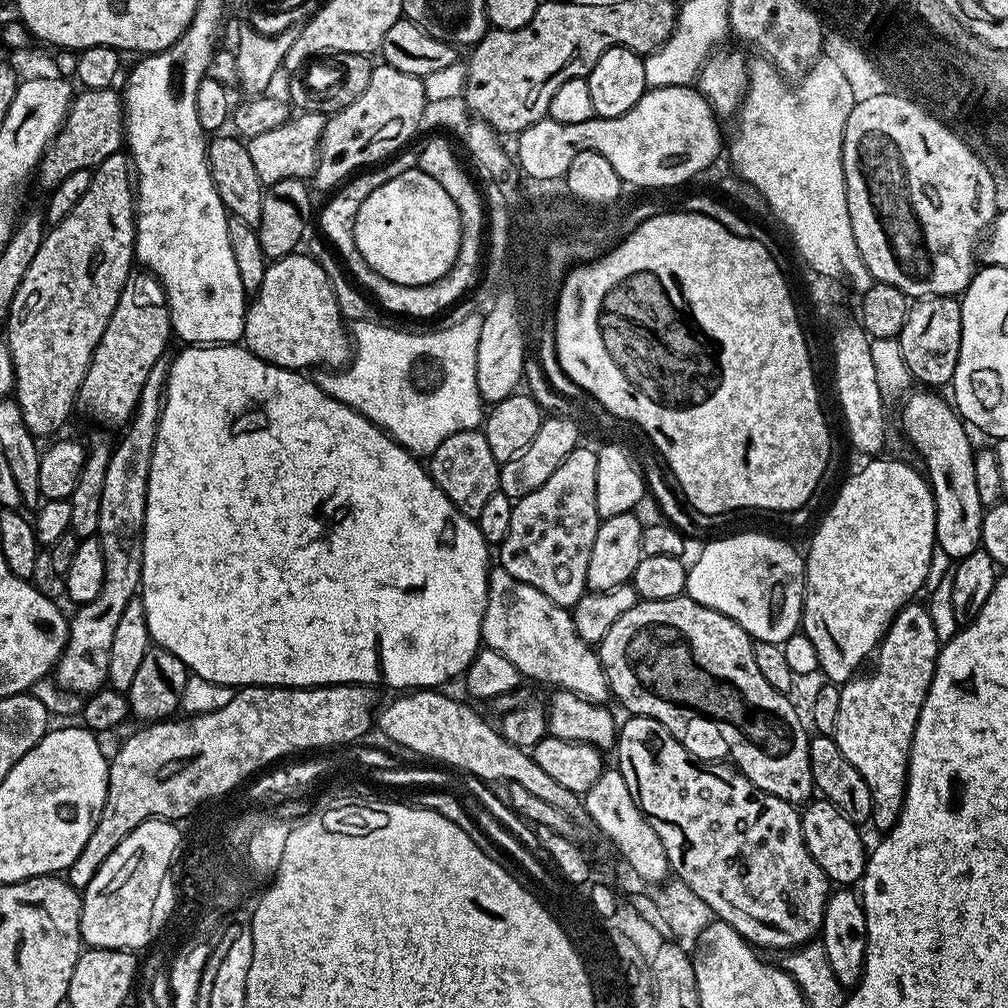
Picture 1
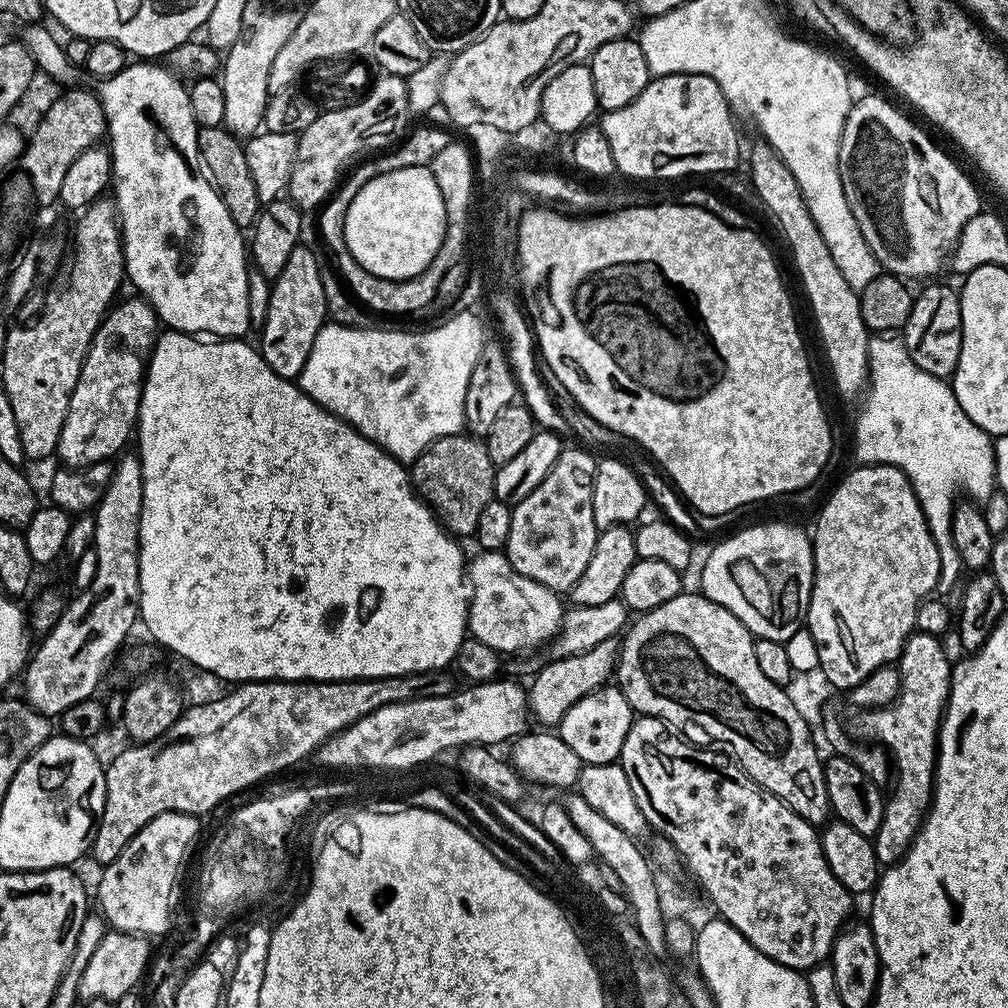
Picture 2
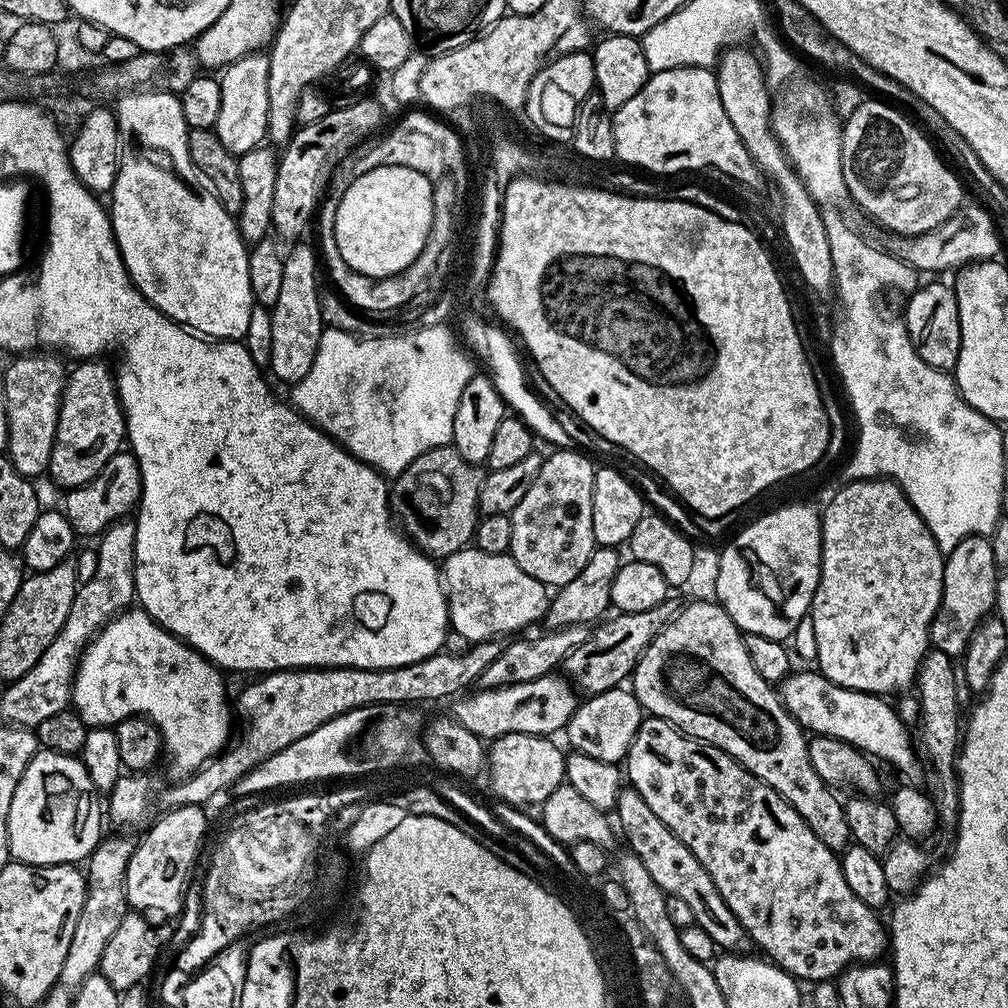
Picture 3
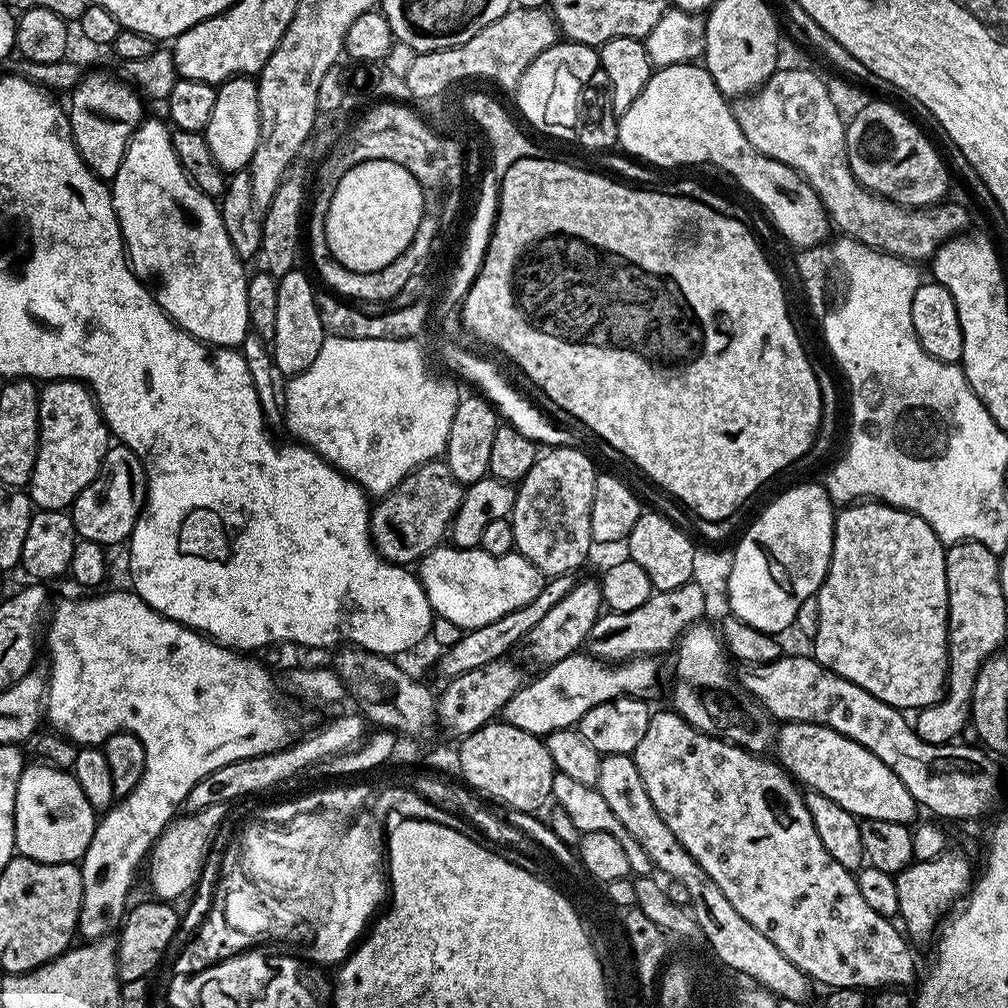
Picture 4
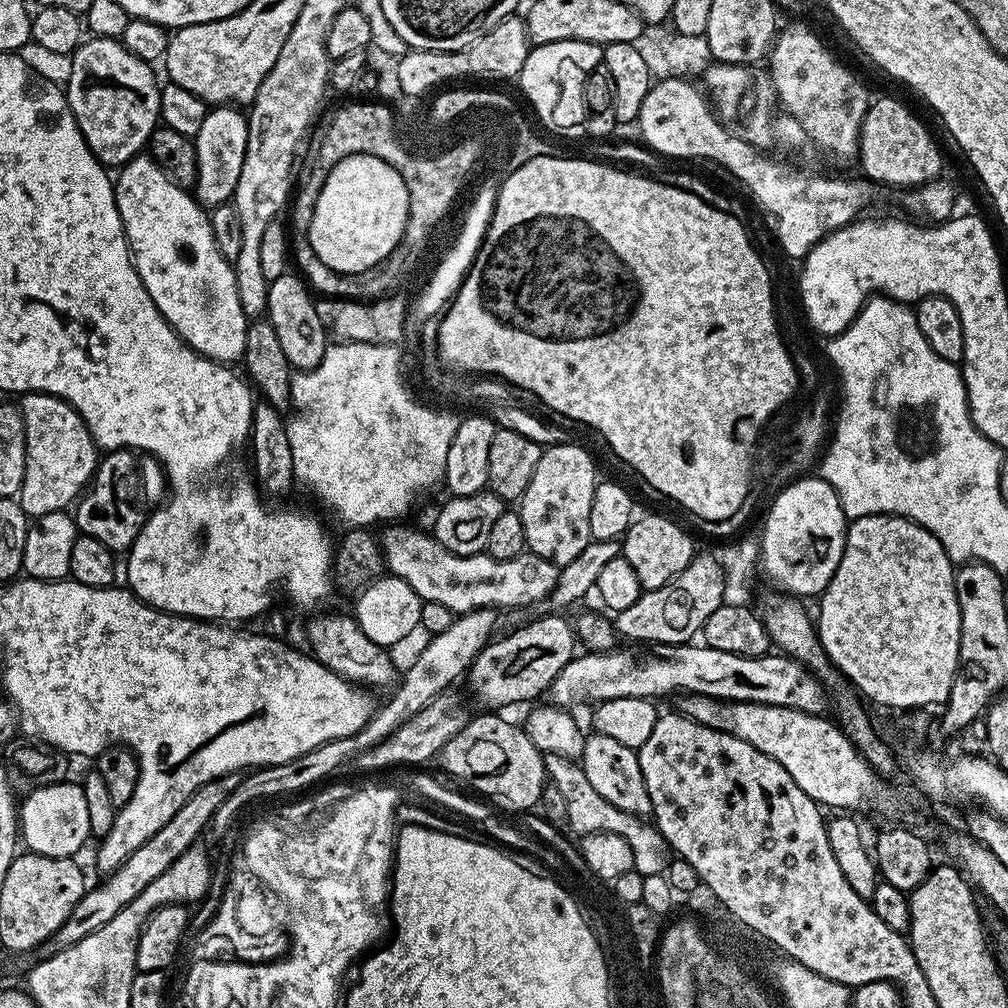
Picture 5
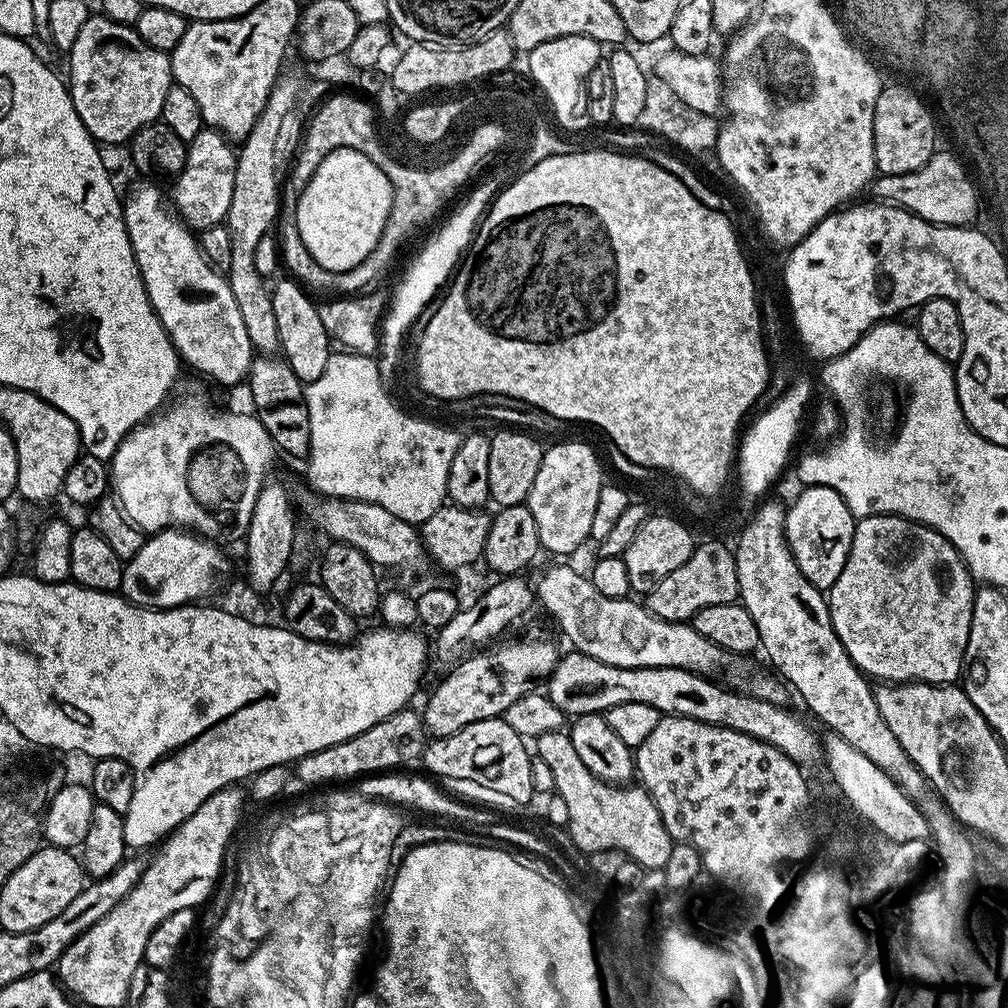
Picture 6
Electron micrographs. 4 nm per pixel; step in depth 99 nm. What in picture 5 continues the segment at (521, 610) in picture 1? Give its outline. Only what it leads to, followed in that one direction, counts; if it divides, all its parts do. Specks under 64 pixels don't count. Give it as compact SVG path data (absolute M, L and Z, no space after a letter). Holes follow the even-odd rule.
M388 526L388 528L382 535L379 537L380 547L384 550L384 563L386 565L387 571L391 573L391 575L398 577L402 582L406 582L410 585L412 589L418 595L420 595L421 601L429 600L430 602L442 602L442 606L450 606L450 610L457 614L463 614L466 612L477 612L479 608L490 608L501 610L500 608L524 608L527 604L537 604L539 605L541 601L543 601L544 597L549 596L554 590L554 586L556 585L556 579L560 574L559 567L555 564L551 564L549 560L546 558L542 558L541 556L534 556L531 554L521 554L515 556L514 558L510 558L509 560L496 560L494 557L481 554L478 556L459 556L458 554L454 554L450 550L446 550L446 546L442 546L439 542L436 541L435 535L429 534L428 536L424 532L419 532L416 528L392 528L396 526Z

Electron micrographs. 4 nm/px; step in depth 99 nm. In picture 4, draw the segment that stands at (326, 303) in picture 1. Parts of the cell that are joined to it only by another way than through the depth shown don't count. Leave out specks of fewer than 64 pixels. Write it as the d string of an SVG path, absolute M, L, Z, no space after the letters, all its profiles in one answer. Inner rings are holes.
M294 270L290 274L279 277L278 290L278 326L274 338L270 341L272 361L275 371L284 378L291 378L302 374L318 358L322 350L322 342L326 333L322 326L322 318L318 318L316 292L308 281L308 276L301 270Z

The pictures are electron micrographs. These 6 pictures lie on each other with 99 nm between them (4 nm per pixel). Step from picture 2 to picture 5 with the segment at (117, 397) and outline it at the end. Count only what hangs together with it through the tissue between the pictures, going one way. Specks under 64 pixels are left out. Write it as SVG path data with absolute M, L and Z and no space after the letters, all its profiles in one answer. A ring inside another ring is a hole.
M25 392L18 403L26 426L26 478L18 497L20 508L29 518L63 512L87 489L98 467L94 438L78 410L62 398Z

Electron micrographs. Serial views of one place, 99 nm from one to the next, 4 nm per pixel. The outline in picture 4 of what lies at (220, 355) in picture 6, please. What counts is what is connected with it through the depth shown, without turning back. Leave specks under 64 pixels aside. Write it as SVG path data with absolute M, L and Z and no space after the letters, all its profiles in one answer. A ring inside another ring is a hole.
M148 118L141 123L130 138L118 174L110 181L112 205L124 236L128 262L138 279L150 282L160 309L178 327L209 346L236 348L250 333L245 265L227 236L217 201L192 185L186 170L182 170L182 164L178 162L178 154L172 149L169 125L161 120Z

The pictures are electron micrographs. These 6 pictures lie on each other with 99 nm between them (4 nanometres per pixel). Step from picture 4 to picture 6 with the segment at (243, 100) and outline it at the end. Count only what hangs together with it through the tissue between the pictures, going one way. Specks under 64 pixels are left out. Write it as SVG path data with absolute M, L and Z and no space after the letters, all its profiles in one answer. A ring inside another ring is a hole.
M205 127L188 144L186 166L176 175L171 185L170 204L193 230L203 230L223 225L228 218L230 198L234 198L234 174L236 173L236 153L227 136Z

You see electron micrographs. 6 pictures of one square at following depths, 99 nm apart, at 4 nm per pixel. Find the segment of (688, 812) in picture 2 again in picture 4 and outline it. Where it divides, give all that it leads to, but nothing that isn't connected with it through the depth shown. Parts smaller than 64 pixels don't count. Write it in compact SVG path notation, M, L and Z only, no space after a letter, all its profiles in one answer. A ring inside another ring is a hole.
M658 710L652 712L650 718L650 726L646 726L646 735L642 737L642 742L638 742L634 753L634 759L638 766L638 774L642 778L642 782L646 786L646 794L650 794L650 802L654 802L654 810L658 810L658 814L662 818L662 822L666 822L666 826L670 826L670 830L674 830L674 838L678 838L678 842L682 842L682 846L686 850L690 850L690 854L694 858L694 862L698 862L698 866L702 866L702 870L706 870L706 874L710 874L710 878L714 878L714 882L718 885L718 890L722 890L722 894L726 894L726 899L730 902L730 906L734 906L734 910L738 910L738 914L742 914L742 918L746 918L746 922L750 922L750 926L754 926L755 929L760 930L766 938L770 939L774 946L778 948L798 968L798 970L805 973L808 976L809 981L815 982L816 980L820 984L825 984L825 989L835 990L837 988L858 988L861 990L880 990L885 986L888 988L900 988L901 986L908 986L904 984L915 985L918 980L918 972L916 976L916 960L912 957L913 945L906 939L905 933L901 931L899 927L895 928L893 921L889 917L877 914L873 908L866 903L862 898L862 890L858 890L856 885L856 876L853 873L847 872L842 866L838 866L838 862L834 862L834 858L830 858L830 854L826 854L826 846L822 846L822 838L818 838L818 830L814 830L814 822L810 818L810 810L806 806L801 789L794 783L793 777L789 775L787 771L779 763L764 760L763 755L748 752L745 748L740 748L736 744L729 744L727 740L721 740L718 736L711 736L705 732L700 732L694 726L690 726L684 719L678 715L675 710L667 710L668 712L658 712Z

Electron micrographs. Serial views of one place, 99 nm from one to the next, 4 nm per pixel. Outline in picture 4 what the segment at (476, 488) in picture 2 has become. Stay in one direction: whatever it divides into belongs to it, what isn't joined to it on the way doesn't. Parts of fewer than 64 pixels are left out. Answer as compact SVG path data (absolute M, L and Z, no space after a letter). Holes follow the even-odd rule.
M440 458L426 462L418 466L409 476L402 478L394 490L379 497L371 505L370 515L368 517L368 531L372 533L372 547L384 560L390 564L399 564L401 566L411 565L413 561L419 562L426 554L433 552L435 548L441 547L449 535L454 518L458 514L458 508L462 506L465 485L454 478L450 466Z

